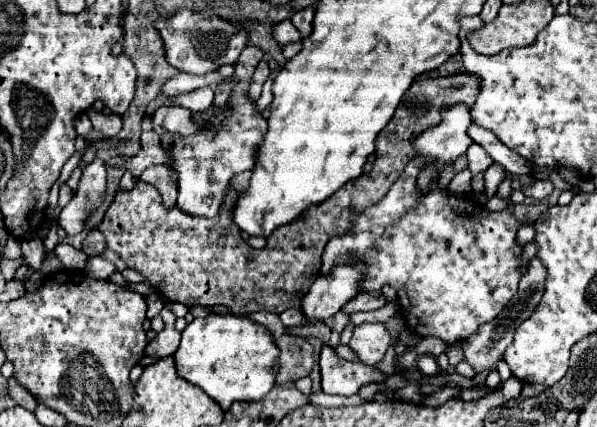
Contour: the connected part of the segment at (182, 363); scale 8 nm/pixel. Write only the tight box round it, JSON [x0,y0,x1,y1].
[173,314,279,410]

